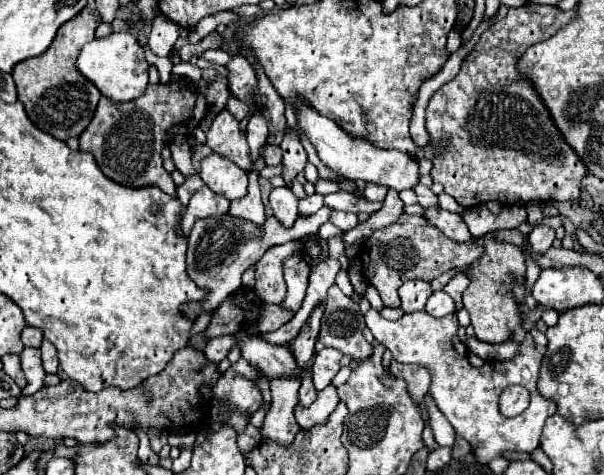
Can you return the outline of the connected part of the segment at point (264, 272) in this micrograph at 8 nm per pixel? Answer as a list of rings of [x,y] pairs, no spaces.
[[[310,238],[296,240],[296,242],[286,242],[282,246],[272,246],[266,250],[266,254],[258,260],[256,264],[256,294],[266,302],[266,304],[276,304],[284,300],[286,294],[286,282],[284,282],[284,270],[282,262],[284,258],[292,254],[304,254],[304,244]]]

